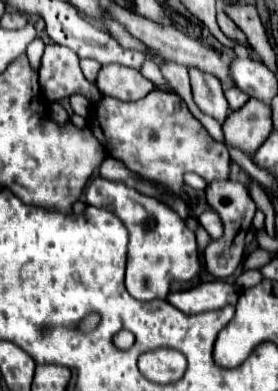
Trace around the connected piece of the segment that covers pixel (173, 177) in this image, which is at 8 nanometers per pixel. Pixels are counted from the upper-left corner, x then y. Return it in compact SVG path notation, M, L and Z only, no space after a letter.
M153 90L145 98L135 102L123 102L111 96L103 96L97 108L91 112L91 132L105 146L109 156L121 160L131 172L141 178L159 182L179 194L189 208L190 217L194 216L188 196L183 190L183 174L195 172L207 184L213 180L229 178L229 152L223 142L209 136L203 124L189 112L185 100L175 92Z

